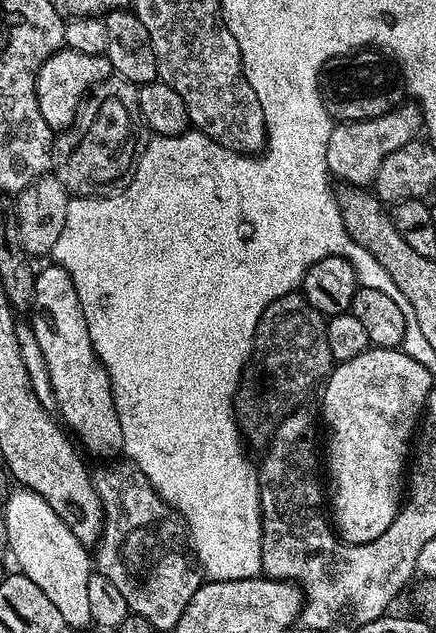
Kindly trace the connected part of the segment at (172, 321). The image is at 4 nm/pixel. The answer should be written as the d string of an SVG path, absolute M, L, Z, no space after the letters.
M187 132L171 138L154 136L143 149L132 177L117 192L104 198L70 198L70 218L64 220L64 232L60 232L60 240L56 240L52 251L53 261L62 266L64 272L72 276L72 284L76 284L76 296L80 296L80 308L88 324L88 336L94 339L94 350L102 361L102 367L108 372L116 416L120 416L120 428L124 432L125 457L138 466L144 476L148 476L154 491L178 511L188 531L199 567L211 582L244 580L262 574L262 513L258 475L252 462L250 466L249 460L242 455L244 442L234 416L235 387L221 386L218 382L211 386L181 386L174 382L165 390L162 387L162 370L190 370L194 378L201 374L206 378L218 378L222 370L241 372L246 367L262 307L272 298L295 293L301 287L302 275L308 272L308 268L312 268L312 264L316 264L317 259L343 256L344 248L350 248L354 243L352 236L348 236L348 228L342 226L338 200L335 191L332 191L332 182L296 180L291 183L282 179L282 174L266 174L266 166L258 166L258 156L238 154L224 148L207 134Z

